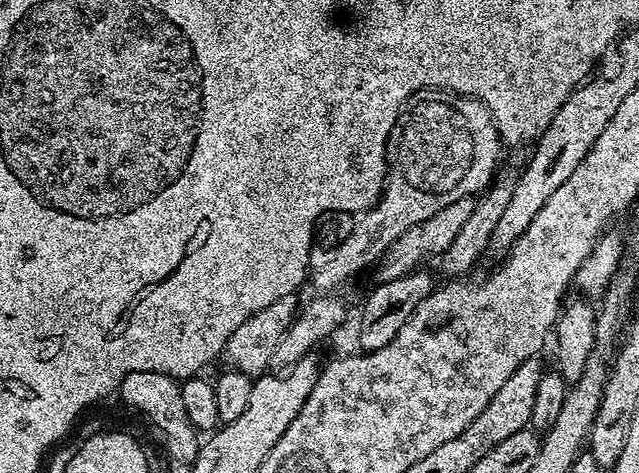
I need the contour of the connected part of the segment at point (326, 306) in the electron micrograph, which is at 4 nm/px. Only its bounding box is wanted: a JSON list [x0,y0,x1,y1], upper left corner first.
[269,89,503,371]

